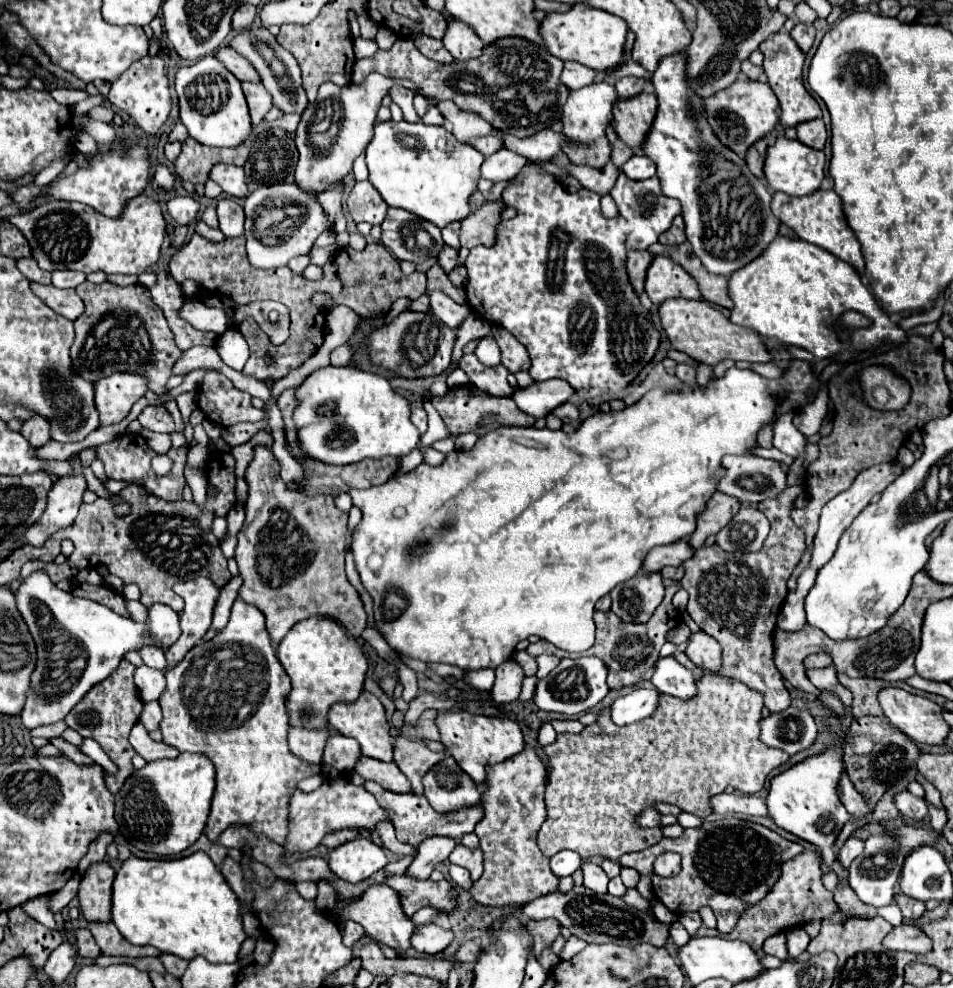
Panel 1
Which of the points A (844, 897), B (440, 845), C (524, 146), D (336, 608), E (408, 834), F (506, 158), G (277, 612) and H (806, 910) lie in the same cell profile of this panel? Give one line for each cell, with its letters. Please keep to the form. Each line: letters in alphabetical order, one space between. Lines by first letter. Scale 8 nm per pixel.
A
B
C
D G
E
F
H

